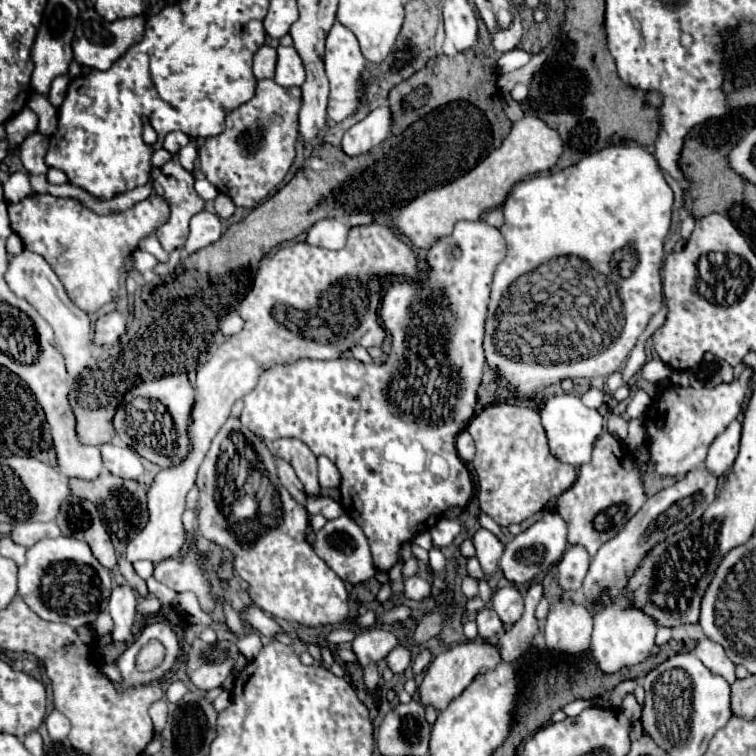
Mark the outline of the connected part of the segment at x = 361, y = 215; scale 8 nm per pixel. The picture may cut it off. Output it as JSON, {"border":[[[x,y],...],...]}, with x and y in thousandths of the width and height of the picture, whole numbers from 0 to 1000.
{"border":[[[470,280],[463,283],[460,291],[460,299],[470,300],[476,298],[488,296],[495,292],[493,283],[488,283],[488,280]]]}

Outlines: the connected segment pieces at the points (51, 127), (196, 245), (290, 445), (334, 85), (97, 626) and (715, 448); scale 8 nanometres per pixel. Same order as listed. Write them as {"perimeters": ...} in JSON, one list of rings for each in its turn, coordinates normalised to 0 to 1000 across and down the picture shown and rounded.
{"perimeters":[[[[52,124],[41,127],[36,140],[50,153],[50,173],[62,180],[69,179],[75,171],[75,143],[60,127]]],[[[269,278],[253,288],[253,310],[245,320],[245,331],[253,336],[253,333],[290,317],[292,310],[295,310],[295,299],[292,299],[290,286]]],[[[372,579],[361,585],[361,598],[388,616],[406,653],[422,653],[419,603],[409,595],[409,590],[403,590],[403,585],[393,579]]],[[[443,29],[440,37],[433,45],[433,63],[430,63],[430,95],[438,111],[438,124],[435,124],[435,156],[443,161],[456,159],[475,138],[475,127],[472,127],[472,103],[483,90],[483,77],[475,66],[475,56],[470,50],[470,45],[456,37],[451,29]]],[[[138,808],[131,810],[123,831],[131,841],[144,839],[149,831],[149,821],[146,813]]],[[[970,556],[959,571],[954,571],[943,587],[938,590],[933,619],[940,627],[948,627],[954,632],[964,616],[970,616],[975,598],[978,598],[978,579],[980,579],[980,558]]]]}

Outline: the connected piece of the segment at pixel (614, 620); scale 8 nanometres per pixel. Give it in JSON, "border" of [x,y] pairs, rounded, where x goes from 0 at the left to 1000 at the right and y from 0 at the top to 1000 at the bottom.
{"border":[[[824,786],[813,796],[806,796],[787,810],[787,831],[782,841],[784,870],[798,889],[816,889],[824,881],[845,878],[861,865],[861,857],[866,854],[866,839],[869,823],[864,823],[864,817],[858,817],[858,812],[851,807],[843,807],[843,802],[835,799],[835,791]]]}

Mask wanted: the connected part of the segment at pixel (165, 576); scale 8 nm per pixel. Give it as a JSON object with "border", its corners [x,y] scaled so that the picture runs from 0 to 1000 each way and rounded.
{"border":[[[250,733],[245,738],[221,738],[213,746],[205,749],[205,767],[210,767],[213,772],[234,780],[234,783],[245,783],[245,780],[255,780],[263,791],[263,799],[271,810],[276,810],[282,804],[282,794],[279,794],[279,783],[276,783],[276,772],[269,765],[269,754],[263,751],[266,746],[266,735],[261,733]]]}

